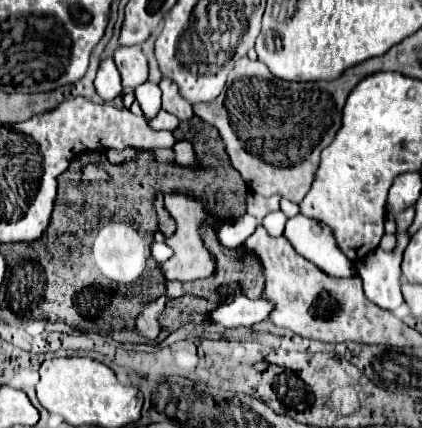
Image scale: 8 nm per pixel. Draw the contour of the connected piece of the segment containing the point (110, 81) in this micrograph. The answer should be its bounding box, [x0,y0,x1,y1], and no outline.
[95,57,121,101]

